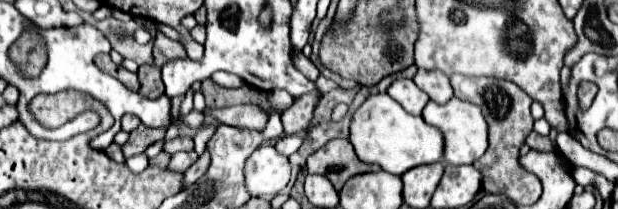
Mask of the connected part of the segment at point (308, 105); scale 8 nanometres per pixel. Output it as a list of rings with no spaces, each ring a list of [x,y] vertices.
[[[315,93],[297,99],[297,101],[281,115],[283,129],[285,129],[287,133],[305,131],[307,125],[309,125],[309,121],[311,121],[311,117],[313,117],[315,103],[317,103],[317,95],[315,95]]]

